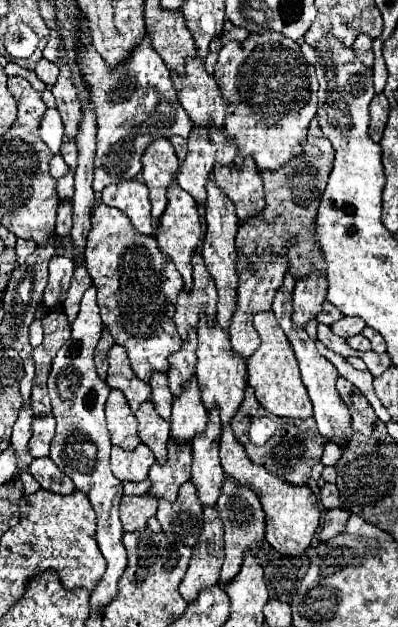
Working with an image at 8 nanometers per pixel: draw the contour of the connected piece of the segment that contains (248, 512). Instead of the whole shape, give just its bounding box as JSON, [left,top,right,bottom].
[217,479,265,585]

